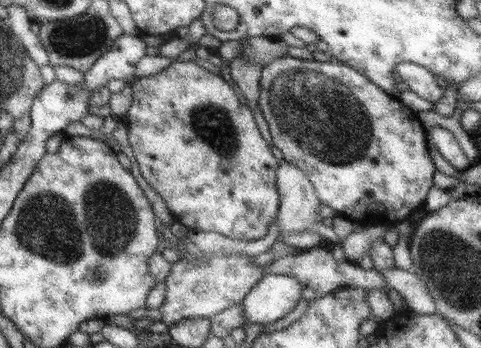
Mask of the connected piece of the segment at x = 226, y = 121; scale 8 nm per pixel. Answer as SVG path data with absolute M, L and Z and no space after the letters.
M174 60L160 73L143 78L135 77L130 84L133 87L133 102L124 118L129 129L129 143L138 161L141 174L151 187L163 197L175 221L182 223L182 225L193 231L215 231L230 237L230 239L252 241L264 237L269 228L275 223L279 212L280 194L277 190L277 171L280 155L262 139L252 110L246 104L240 102L232 85L224 80L222 76L206 70L195 63L194 60Z

